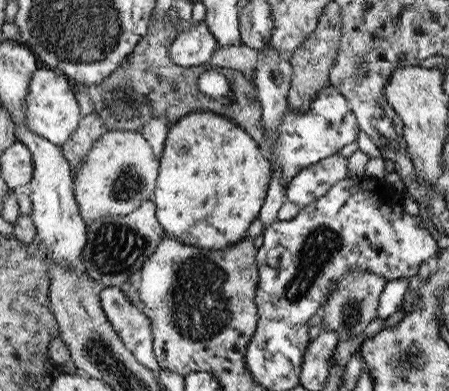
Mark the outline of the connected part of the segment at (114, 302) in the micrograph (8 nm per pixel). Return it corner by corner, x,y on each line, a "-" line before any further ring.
119,284
105,287
101,296
108,318
123,343
140,364
147,365
159,375
161,368
153,351
151,317
130,299

